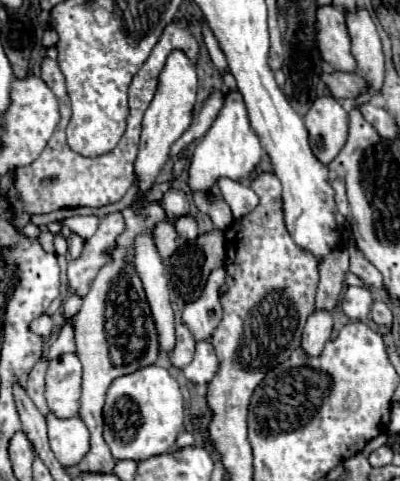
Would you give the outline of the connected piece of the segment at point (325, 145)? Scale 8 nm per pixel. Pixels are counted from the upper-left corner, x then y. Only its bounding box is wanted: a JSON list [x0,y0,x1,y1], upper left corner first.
[305,97,349,165]

